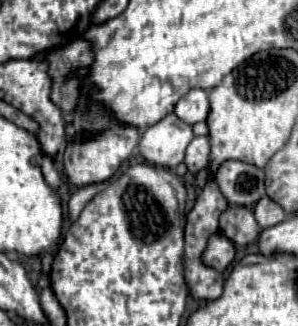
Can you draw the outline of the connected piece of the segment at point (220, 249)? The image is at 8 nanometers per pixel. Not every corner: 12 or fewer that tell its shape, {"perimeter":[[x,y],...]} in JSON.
{"perimeter":[[215,234],[203,262],[225,272],[235,260],[235,244]]}

